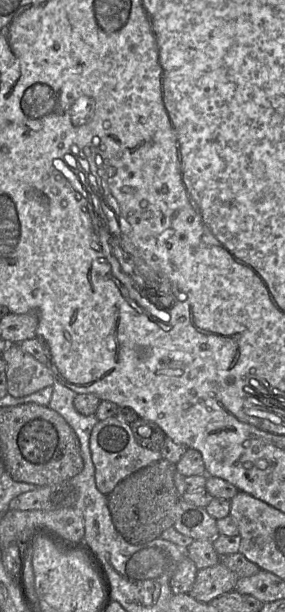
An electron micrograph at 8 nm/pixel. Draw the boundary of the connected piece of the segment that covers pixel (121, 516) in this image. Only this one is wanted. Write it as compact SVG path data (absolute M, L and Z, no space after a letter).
M160 459L128 476L106 495L113 526L128 543L138 545L160 538L162 532L174 525L177 516L177 504L181 497L175 486L175 473L175 464Z

